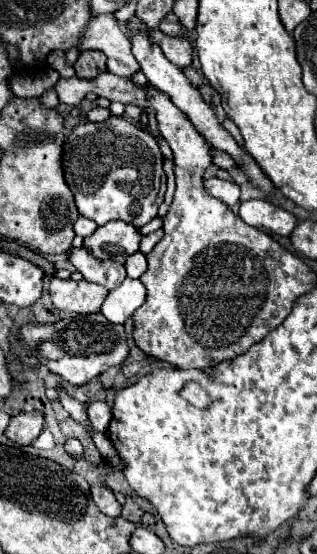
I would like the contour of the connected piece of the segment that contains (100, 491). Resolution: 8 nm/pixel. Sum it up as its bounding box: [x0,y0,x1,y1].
[90,484,122,516]

